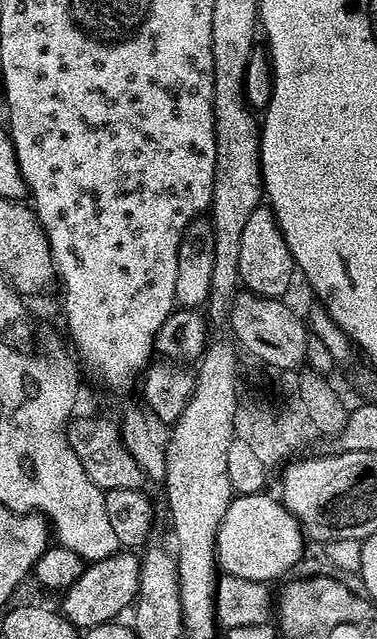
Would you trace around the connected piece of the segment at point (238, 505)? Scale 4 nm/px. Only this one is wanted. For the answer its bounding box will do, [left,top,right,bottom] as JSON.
[215,493,305,583]

